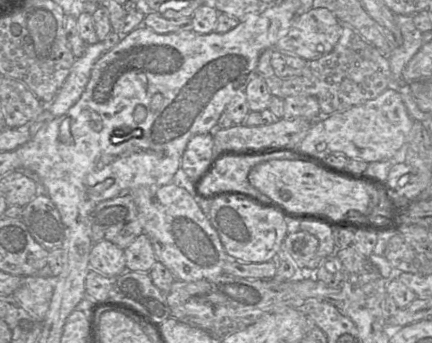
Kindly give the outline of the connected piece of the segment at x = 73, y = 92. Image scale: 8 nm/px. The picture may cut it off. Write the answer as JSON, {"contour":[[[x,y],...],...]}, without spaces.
{"contour":[[[102,41],[86,46],[83,55],[75,59],[54,99],[45,105],[51,114],[55,117],[62,116],[79,100],[89,81],[93,65],[104,52]]]}

